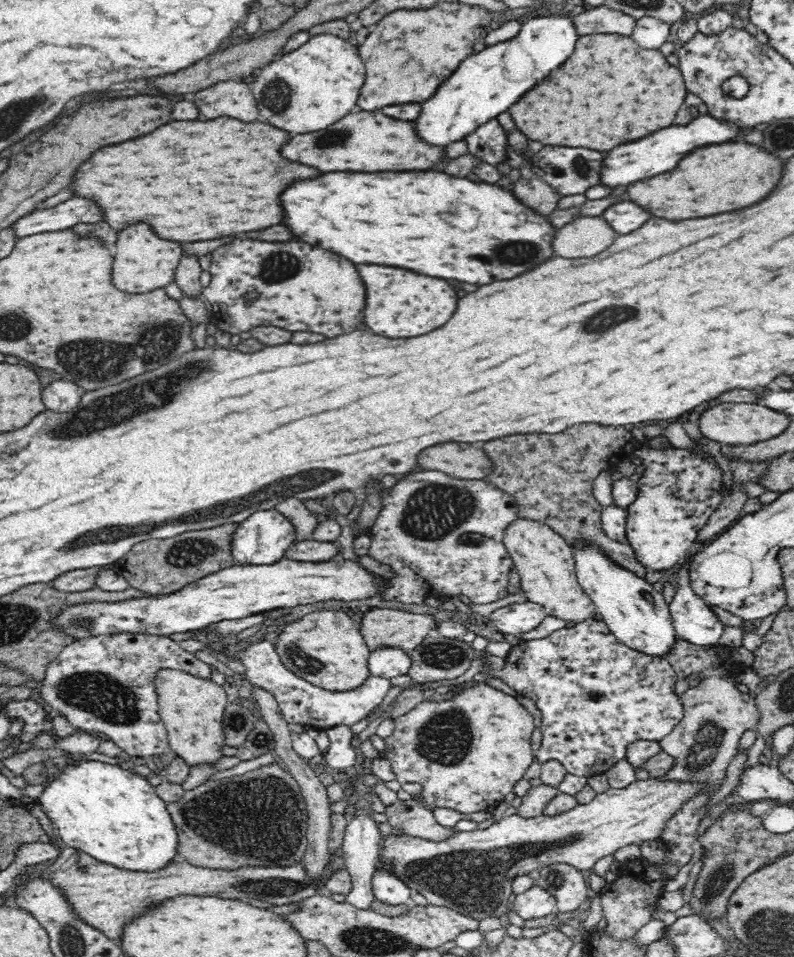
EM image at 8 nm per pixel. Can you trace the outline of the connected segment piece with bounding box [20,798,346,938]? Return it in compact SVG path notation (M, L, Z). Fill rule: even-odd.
M21 798L20 803L39 819L40 827L48 836L49 845L55 846L59 850L57 858L45 864L41 876L52 880L57 888L61 888L68 895L76 915L80 915L80 918L94 928L102 930L108 938L118 938L122 934L122 924L126 924L126 912L128 912L128 918L132 918L148 902L160 902L160 900L166 900L176 895L198 895L220 896L220 898L232 898L232 900L255 898L262 900L262 902L282 906L283 904L300 902L315 894L327 893L327 881L338 870L346 869L344 851L338 848L329 854L329 861L320 880L314 876L311 878L304 871L303 859L289 865L244 865L233 869L213 869L193 865L178 858L157 868L156 871L131 871L110 863L103 863L86 852L67 847L60 840L58 830L44 816L34 799Z

